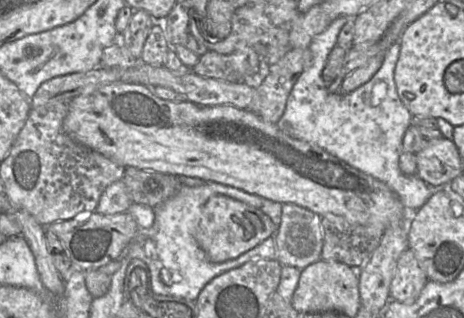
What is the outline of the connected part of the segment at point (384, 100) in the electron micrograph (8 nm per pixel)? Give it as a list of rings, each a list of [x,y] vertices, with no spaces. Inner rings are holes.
[[[344,16],[336,18],[311,41],[308,46],[311,53],[309,63],[295,82],[285,111],[276,125],[287,135],[314,144],[386,183],[405,208],[414,212],[425,204],[434,189],[415,174],[406,175],[400,169],[402,139],[415,117],[402,103],[394,80],[400,51],[398,43],[387,49],[377,73],[356,90],[348,94],[331,93],[325,87],[323,69],[329,54],[338,43],[340,30],[348,20]]]

